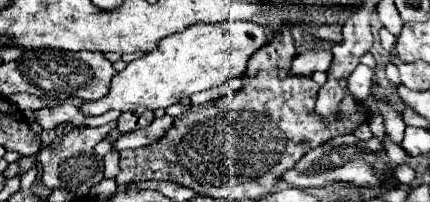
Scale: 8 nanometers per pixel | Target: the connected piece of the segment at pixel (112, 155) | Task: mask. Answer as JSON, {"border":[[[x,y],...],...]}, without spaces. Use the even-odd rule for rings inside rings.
{"border":[[[110,151],[104,155],[104,177],[114,179],[118,175],[118,151]]]}

